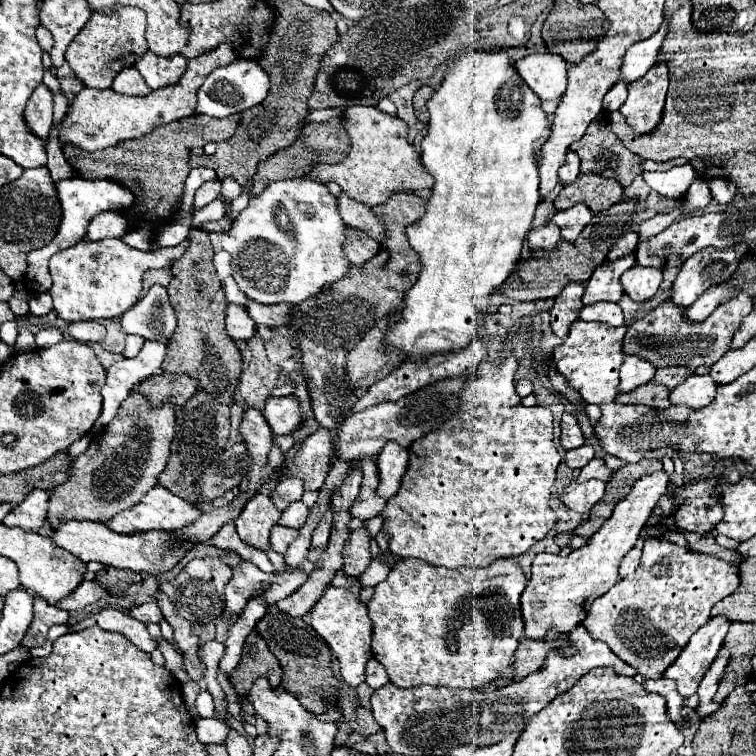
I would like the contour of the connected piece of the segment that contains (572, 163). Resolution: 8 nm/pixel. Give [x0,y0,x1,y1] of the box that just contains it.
[558,151,580,183]

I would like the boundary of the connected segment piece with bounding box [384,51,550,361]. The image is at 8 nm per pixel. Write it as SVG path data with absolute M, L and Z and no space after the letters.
M468 51L468 53L460 55L454 61L454 65L448 67L444 79L442 79L442 85L436 89L436 93L428 101L428 113L430 113L430 123L428 123L428 135L422 141L422 163L428 169L428 173L436 179L436 183L434 183L432 195L428 199L426 215L406 229L410 245L420 253L422 273L418 275L418 281L412 285L412 289L404 297L406 307L402 309L402 315L400 315L398 323L390 325L390 329L386 333L386 339L384 339L386 349L402 353L404 361L418 361L418 359L422 359L426 355L432 355L432 353L458 351L458 349L464 349L474 337L484 335L482 315L488 309L488 299L498 289L498 285L502 285L506 281L506 277L512 273L512 269L516 267L516 263L520 259L524 235L532 227L534 211L536 211L536 205L540 203L536 153L550 139L550 121L548 121L546 113L542 111L540 97L530 87L526 87L526 83L520 79L518 71L514 69L514 63L508 59L508 55L504 51Z

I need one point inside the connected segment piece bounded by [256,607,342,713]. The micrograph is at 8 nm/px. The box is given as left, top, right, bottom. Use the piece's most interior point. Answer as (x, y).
(304, 657)

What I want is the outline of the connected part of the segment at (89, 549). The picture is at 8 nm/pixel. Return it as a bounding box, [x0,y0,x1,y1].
[54,521,198,575]

